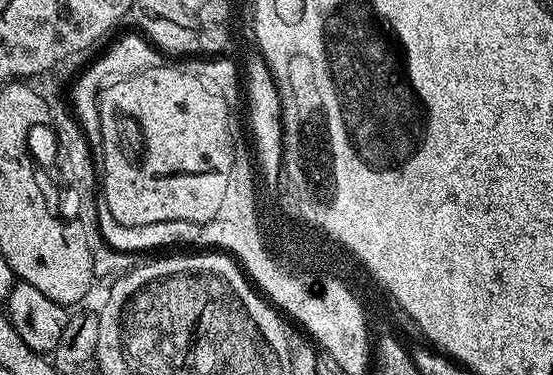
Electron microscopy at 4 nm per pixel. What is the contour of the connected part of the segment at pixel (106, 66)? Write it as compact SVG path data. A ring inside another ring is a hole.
M132 32L115 41L97 60L93 61L85 72L76 80L71 96L69 95L72 109L82 126L91 153L95 158L102 157L102 133L101 118L99 110L100 93L118 82L125 82L133 75L139 74L141 70L160 68L164 65L164 55L147 38L140 33Z

